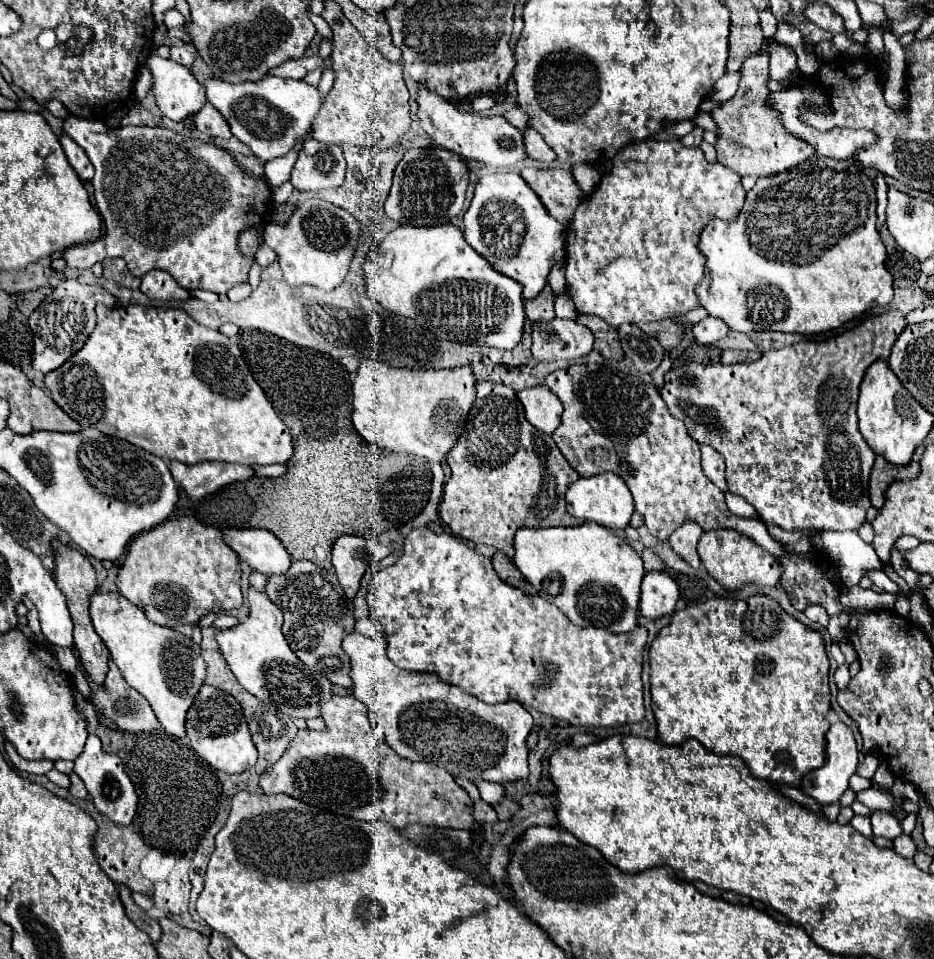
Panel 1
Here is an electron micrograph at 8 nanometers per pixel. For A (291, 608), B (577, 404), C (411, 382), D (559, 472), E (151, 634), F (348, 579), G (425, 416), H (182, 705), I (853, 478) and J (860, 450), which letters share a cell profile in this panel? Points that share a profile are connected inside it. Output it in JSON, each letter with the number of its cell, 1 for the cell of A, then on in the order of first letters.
{"A":1,"B":2,"C":3,"D":4,"E":5,"F":6,"G":3,"H":5,"I":7,"J":7}

